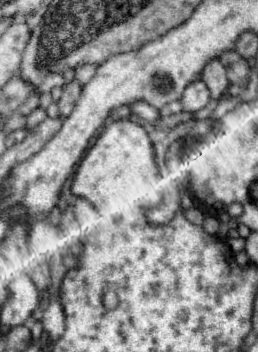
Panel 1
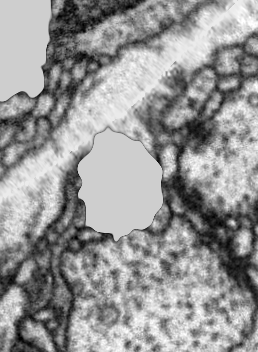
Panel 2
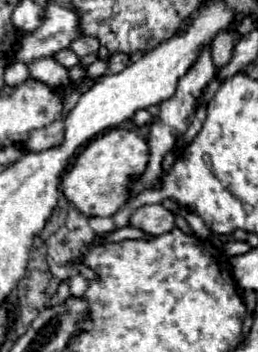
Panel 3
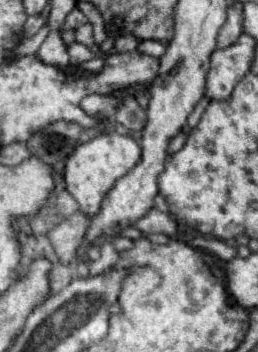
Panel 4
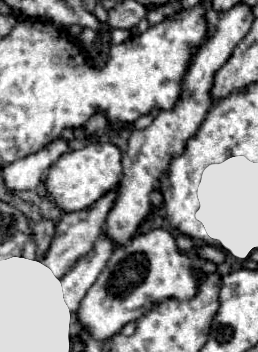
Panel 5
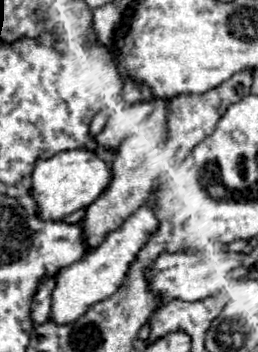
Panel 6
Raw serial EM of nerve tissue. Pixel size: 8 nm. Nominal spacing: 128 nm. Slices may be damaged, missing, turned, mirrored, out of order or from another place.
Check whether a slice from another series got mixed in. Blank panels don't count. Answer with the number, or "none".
none

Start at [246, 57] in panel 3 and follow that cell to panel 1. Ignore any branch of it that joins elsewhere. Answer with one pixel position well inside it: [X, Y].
[249, 44]

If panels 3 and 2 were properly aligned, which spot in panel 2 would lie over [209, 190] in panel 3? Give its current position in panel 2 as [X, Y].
[211, 183]

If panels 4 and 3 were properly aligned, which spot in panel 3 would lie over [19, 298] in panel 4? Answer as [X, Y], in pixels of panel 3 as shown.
[21, 297]

